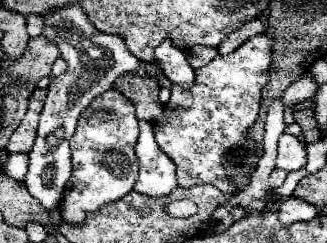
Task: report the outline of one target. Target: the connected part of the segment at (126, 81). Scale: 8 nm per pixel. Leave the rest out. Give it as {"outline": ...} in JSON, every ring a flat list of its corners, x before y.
{"outline":[[129,72,115,82,115,90,123,92,135,106,137,118,153,122,161,116,163,104,159,102,159,84,149,76,137,76]]}

